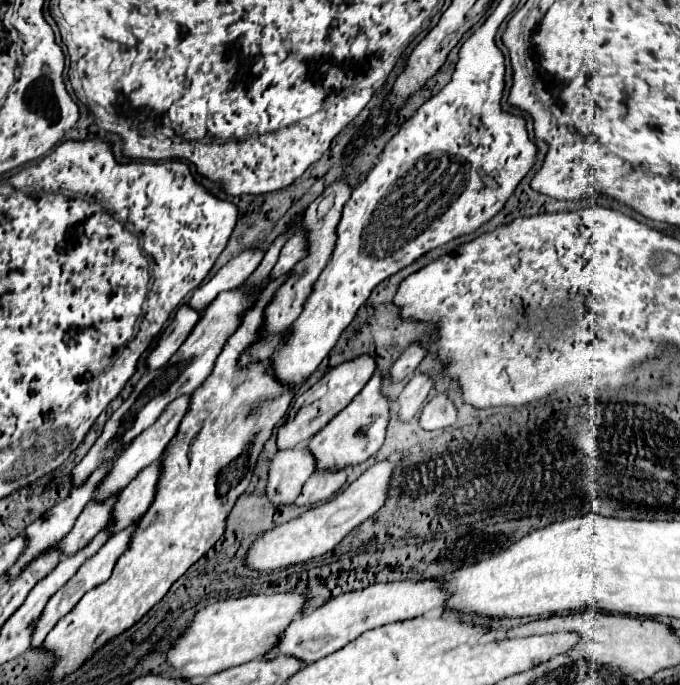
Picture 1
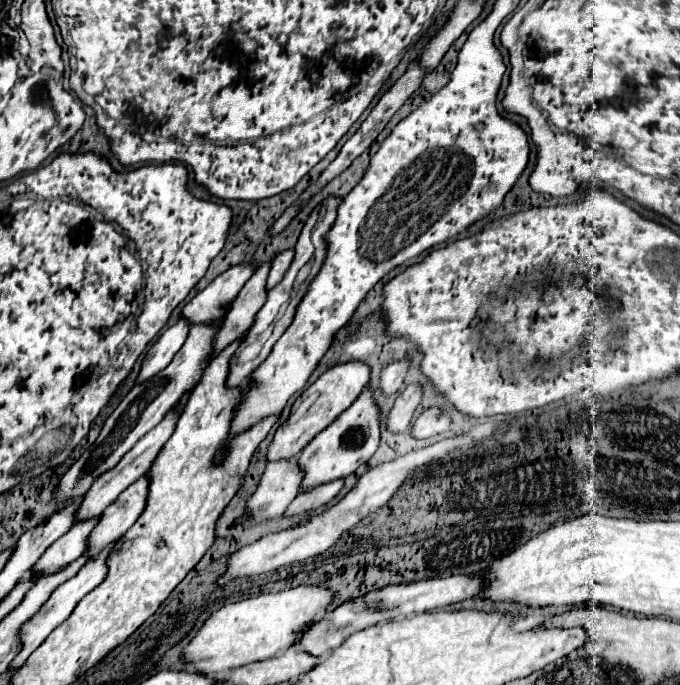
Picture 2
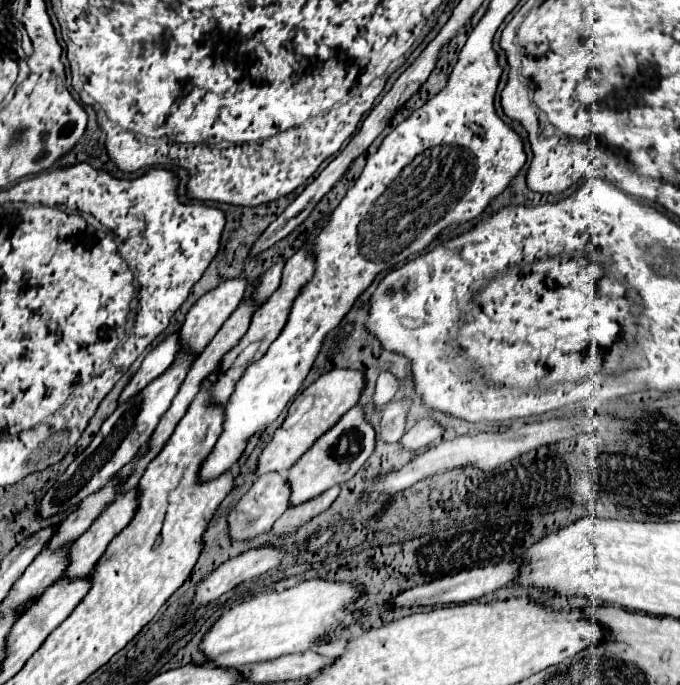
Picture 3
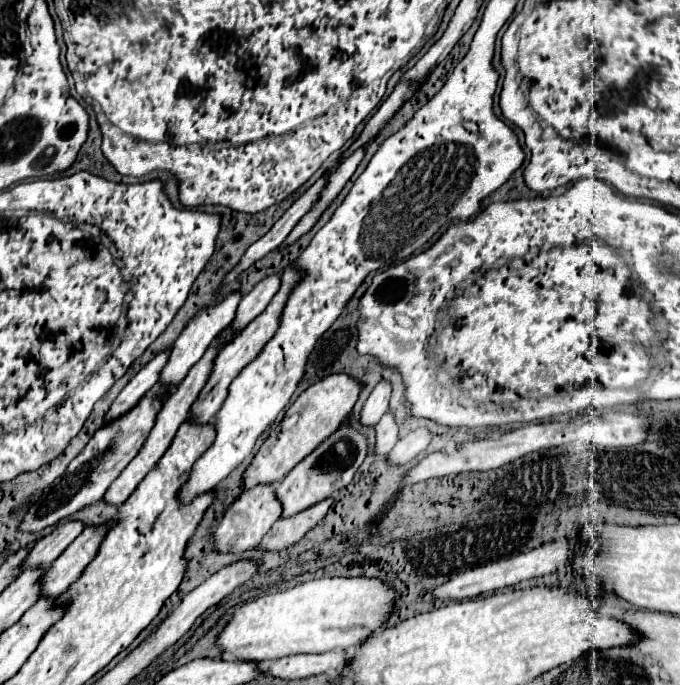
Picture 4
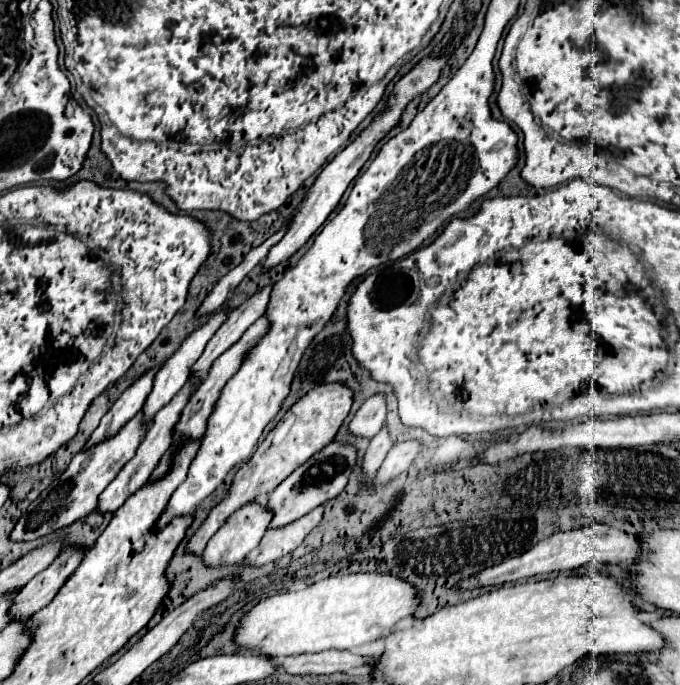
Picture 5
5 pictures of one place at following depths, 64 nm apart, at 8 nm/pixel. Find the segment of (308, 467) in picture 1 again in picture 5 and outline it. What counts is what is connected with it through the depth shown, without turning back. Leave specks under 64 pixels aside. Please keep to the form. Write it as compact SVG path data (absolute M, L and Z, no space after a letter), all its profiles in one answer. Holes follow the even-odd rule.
M252 500L252 502L244 504L234 514L230 514L228 520L220 526L220 530L210 538L210 542L206 544L206 550L204 550L204 562L206 564L236 564L236 562L244 560L246 554L252 548L256 548L256 544L260 544L264 532L268 530L270 520L272 520L272 510L264 502Z

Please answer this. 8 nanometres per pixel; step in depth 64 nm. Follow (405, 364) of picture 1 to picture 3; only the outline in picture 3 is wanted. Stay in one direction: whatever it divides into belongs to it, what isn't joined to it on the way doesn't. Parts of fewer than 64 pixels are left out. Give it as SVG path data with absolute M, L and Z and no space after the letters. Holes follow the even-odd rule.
M380 372L376 382L376 394L374 394L376 406L388 404L394 398L396 390L398 390L398 378L392 372Z

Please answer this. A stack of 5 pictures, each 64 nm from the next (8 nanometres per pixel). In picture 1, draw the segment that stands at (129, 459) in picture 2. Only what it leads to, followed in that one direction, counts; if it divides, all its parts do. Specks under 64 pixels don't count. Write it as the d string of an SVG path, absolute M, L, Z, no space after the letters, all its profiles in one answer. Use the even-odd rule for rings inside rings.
M184 394L184 396L178 396L176 400L172 400L166 410L160 414L160 420L156 420L152 426L148 426L140 436L134 438L134 442L130 444L130 448L116 460L112 472L106 476L106 480L100 484L100 488L96 490L94 498L92 500L104 500L108 498L110 494L116 494L120 490L124 490L128 486L128 480L132 480L132 476L136 476L136 472L140 472L140 468L146 468L146 464L152 464L152 460L158 460L162 456L162 452L166 450L168 442L176 436L178 432L178 426L184 418L184 414L188 412L188 406L190 406L190 398L192 394Z

